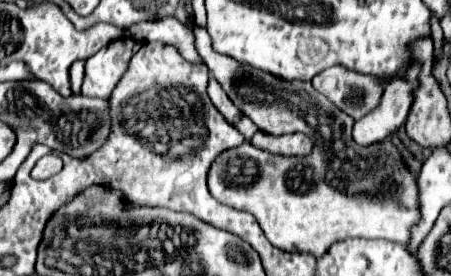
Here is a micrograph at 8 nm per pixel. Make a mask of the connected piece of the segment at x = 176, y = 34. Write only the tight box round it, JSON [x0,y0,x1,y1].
[129,16,201,62]

